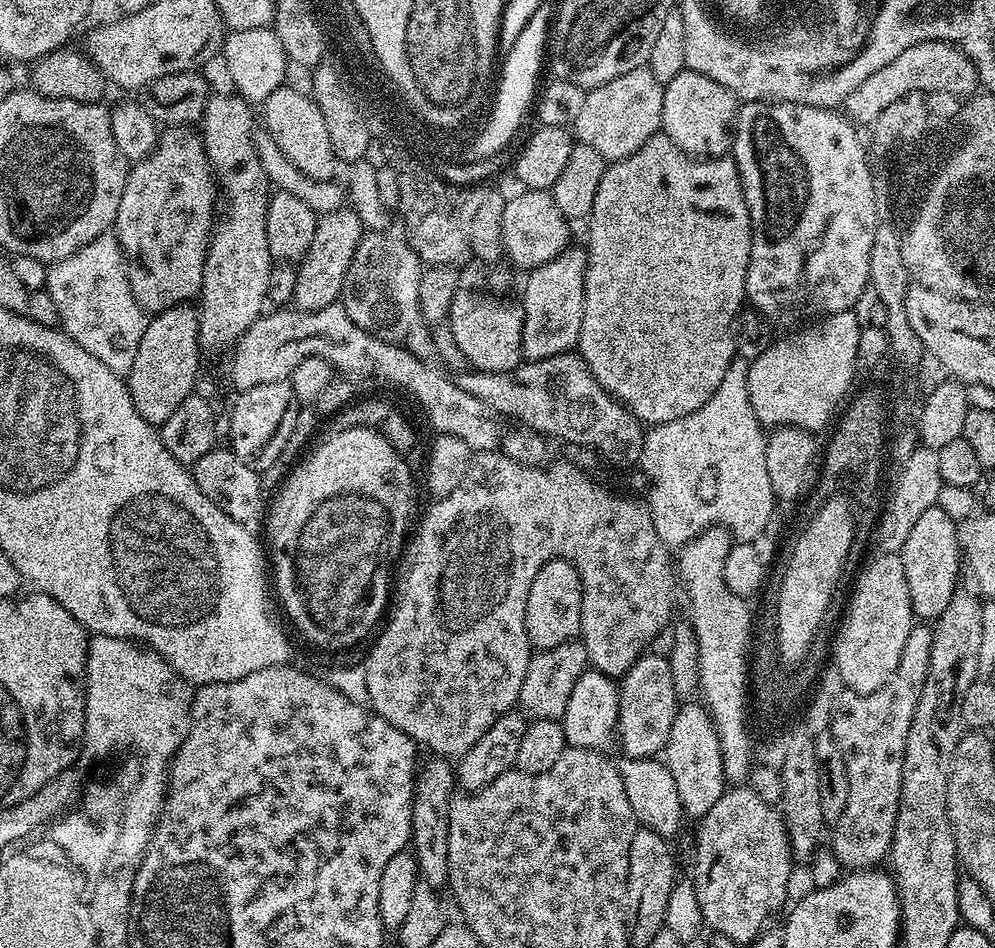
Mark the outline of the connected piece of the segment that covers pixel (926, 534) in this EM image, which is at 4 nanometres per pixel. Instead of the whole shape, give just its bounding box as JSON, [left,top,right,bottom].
[900,507,962,622]

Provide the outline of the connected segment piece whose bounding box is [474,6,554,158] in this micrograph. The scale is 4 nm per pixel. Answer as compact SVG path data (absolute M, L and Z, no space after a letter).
M543 6L535 11L530 22L522 34L518 35L511 49L504 56L505 67L503 92L500 92L500 100L496 106L496 113L490 114L488 132L479 135L478 142L474 142L475 155L480 158L494 156L512 143L512 136L524 123L524 115L530 112L534 104L534 97L538 92L536 79L540 76L540 63L546 60L546 41L550 36L550 21L553 19L553 9Z

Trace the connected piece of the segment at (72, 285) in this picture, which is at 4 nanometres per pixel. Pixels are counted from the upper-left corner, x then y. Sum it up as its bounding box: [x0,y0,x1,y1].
[46,234,146,378]

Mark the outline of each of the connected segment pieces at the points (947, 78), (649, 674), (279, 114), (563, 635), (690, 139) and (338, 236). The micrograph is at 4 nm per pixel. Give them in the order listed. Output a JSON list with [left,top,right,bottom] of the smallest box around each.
[[846,41,979,125],[618,654,678,758],[262,86,338,180],[526,560,584,650],[662,71,738,158],[295,206,362,312]]

